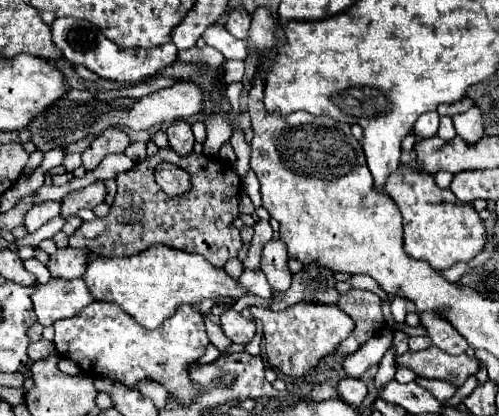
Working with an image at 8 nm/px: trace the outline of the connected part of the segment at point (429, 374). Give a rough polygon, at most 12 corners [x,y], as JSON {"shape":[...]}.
{"shape":[[436,346],[406,352],[396,366],[420,378],[460,388],[480,370],[480,360],[450,356]]}

